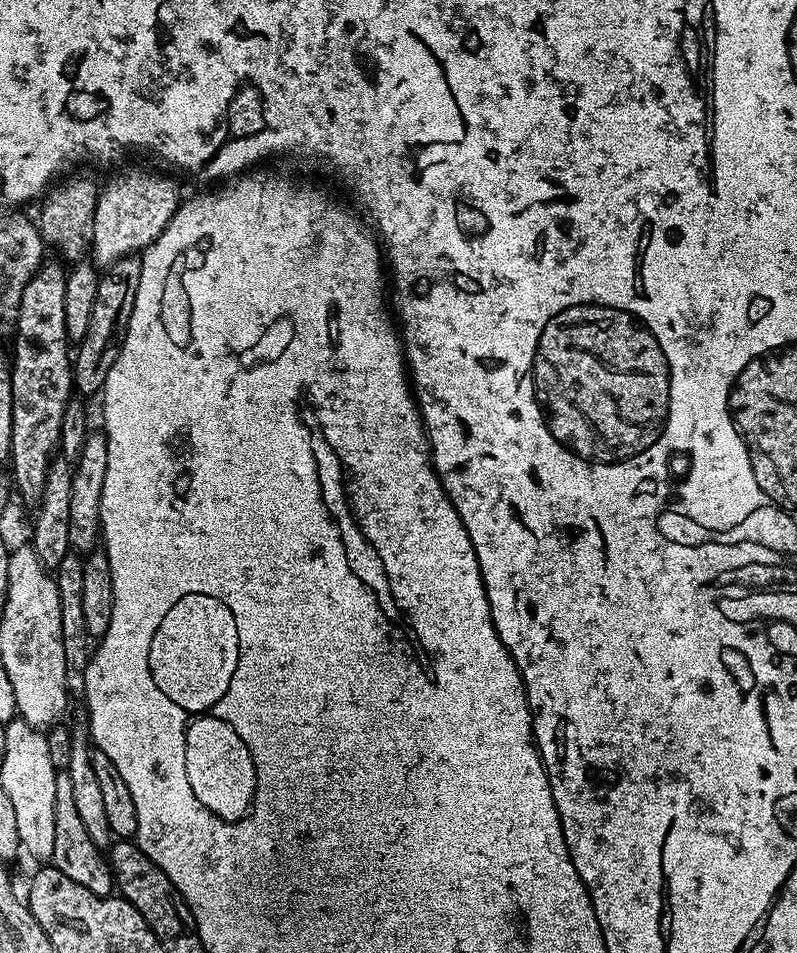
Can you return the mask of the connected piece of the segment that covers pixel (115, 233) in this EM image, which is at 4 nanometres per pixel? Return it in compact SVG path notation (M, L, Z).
M128 168L120 172L108 185L99 189L96 197L96 209L94 210L94 234L92 235L92 247L90 249L91 259L97 269L103 270L118 262L122 256L143 253L156 241L158 234L170 222L177 208L182 203L180 188L168 176L160 172L147 172L144 168Z

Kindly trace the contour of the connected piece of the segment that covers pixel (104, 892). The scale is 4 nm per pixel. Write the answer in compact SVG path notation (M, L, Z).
M60 770L56 774L56 789L54 790L54 854L50 861L51 867L62 870L66 878L78 882L78 886L86 886L90 894L95 896L110 896L114 892L112 869L105 853L94 842L90 842L90 834L82 823L82 817L74 807L74 789L70 787L67 771Z

